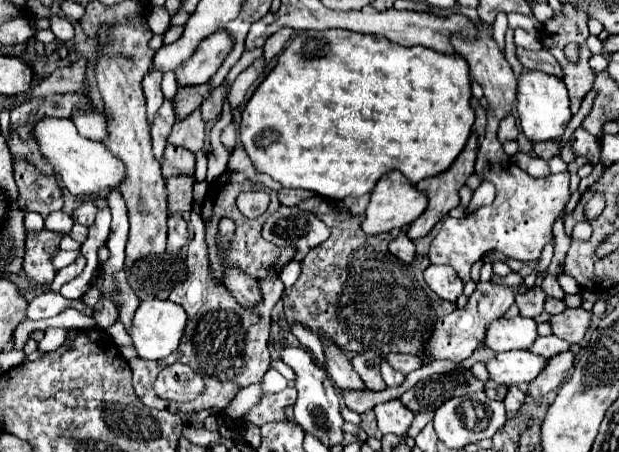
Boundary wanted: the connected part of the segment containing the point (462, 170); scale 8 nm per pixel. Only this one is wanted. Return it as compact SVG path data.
M471 133L467 145L465 145L463 151L459 153L459 157L451 163L449 169L445 169L445 171L439 173L437 177L427 177L427 179L423 179L423 181L417 183L417 187L419 187L423 193L427 193L427 197L429 197L429 205L427 205L427 209L423 211L423 215L421 215L419 219L415 219L415 221L409 225L409 233L407 233L409 239L425 237L425 235L435 227L435 223L437 223L443 215L447 215L453 207L459 205L459 189L461 189L461 187L465 185L465 181L473 175L473 167L475 167L477 151L479 151L479 137L477 137L475 133Z

